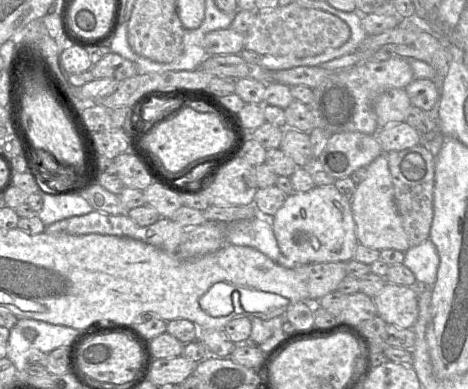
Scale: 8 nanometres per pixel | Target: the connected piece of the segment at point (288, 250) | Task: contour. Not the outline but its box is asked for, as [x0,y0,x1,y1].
[271,184,359,266]

